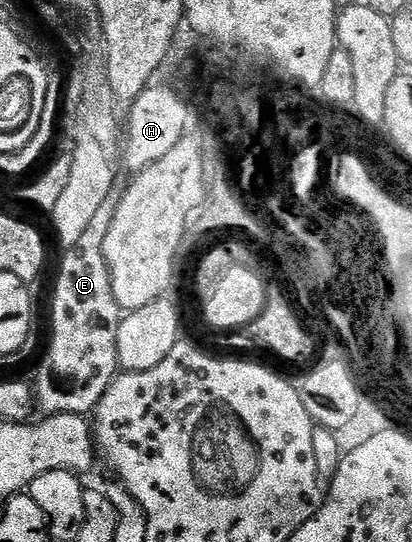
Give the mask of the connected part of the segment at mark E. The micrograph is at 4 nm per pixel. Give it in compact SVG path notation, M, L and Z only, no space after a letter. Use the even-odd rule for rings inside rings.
M114 193L104 197L104 203L100 205L100 209L96 209L96 214L93 215L88 229L84 229L80 241L65 248L66 256L58 267L58 280L54 283L54 328L50 331L50 348L42 359L42 368L39 369L38 376L32 379L37 410L42 410L46 415L85 416L93 412L100 397L104 397L110 382L119 374L116 337L124 311L114 296L112 277L104 253L104 239L108 235L109 226L112 225L118 200L119 196Z

